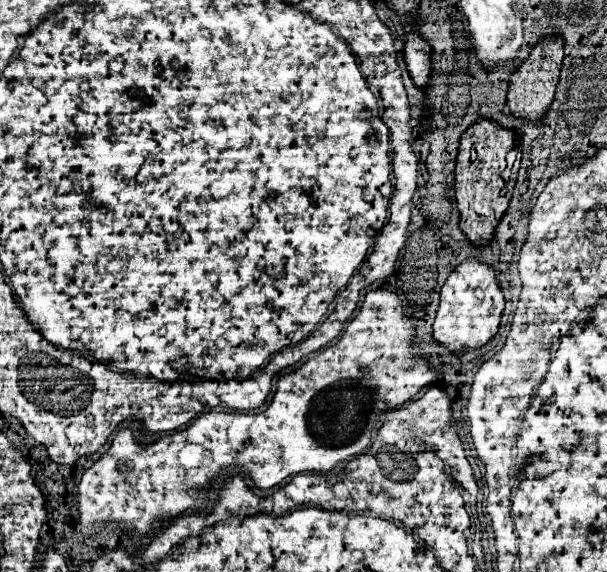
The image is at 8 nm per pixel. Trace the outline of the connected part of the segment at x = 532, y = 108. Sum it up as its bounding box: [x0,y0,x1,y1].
[508,37,564,123]

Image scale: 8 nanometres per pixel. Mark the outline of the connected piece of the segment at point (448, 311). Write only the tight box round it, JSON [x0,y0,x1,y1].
[432,259,504,353]

